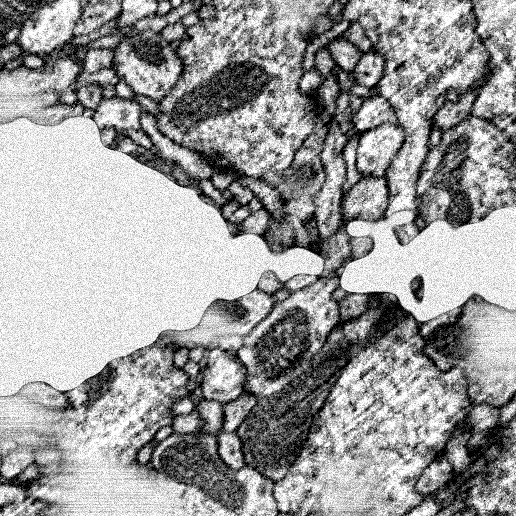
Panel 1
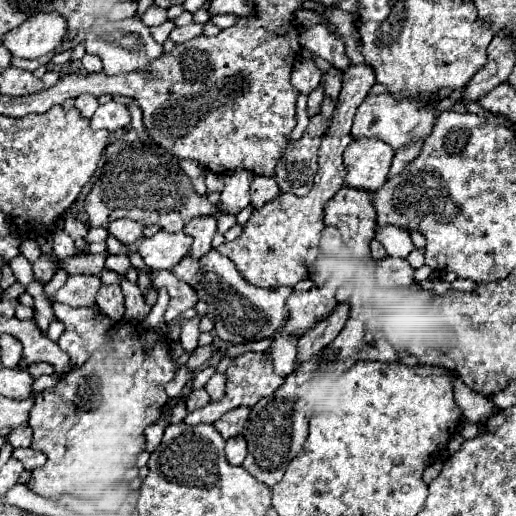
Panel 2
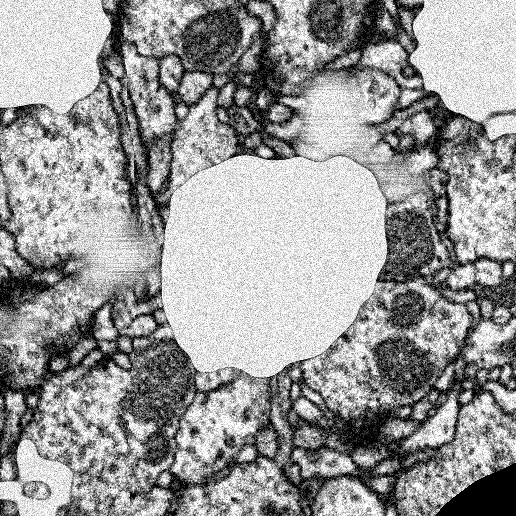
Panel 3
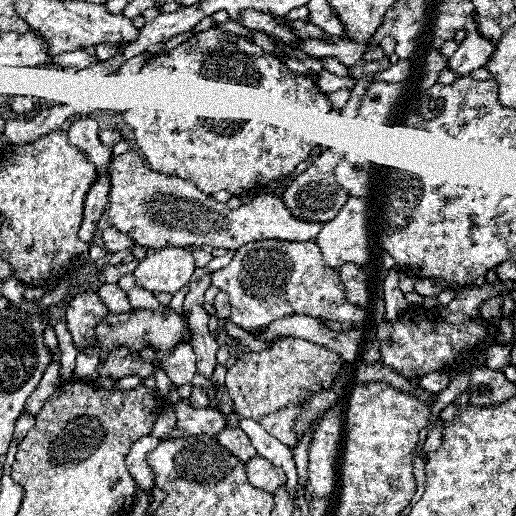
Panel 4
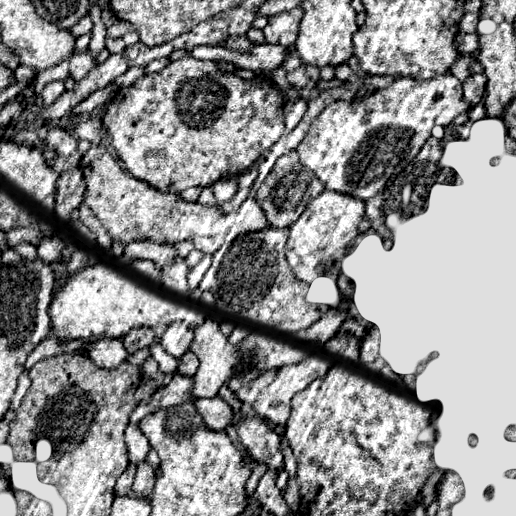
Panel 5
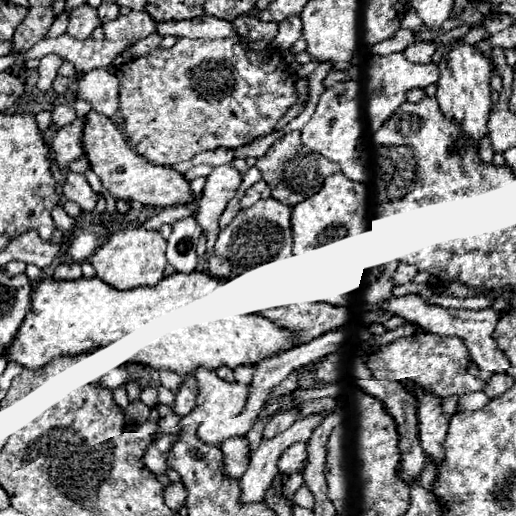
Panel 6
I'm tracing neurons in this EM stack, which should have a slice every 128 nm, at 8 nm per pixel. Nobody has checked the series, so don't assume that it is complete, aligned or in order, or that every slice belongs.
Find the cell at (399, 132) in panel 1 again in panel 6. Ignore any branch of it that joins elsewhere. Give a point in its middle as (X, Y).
(326, 226)

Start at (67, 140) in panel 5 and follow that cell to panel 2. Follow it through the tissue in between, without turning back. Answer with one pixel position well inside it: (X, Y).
(87, 104)

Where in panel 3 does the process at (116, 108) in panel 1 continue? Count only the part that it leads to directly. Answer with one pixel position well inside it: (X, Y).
(461, 277)

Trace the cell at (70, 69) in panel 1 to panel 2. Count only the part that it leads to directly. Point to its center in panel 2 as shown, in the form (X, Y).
(15, 82)

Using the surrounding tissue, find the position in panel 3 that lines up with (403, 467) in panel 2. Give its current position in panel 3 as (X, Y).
(24, 175)

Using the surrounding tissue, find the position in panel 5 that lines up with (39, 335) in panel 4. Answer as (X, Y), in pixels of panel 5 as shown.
(41, 297)

